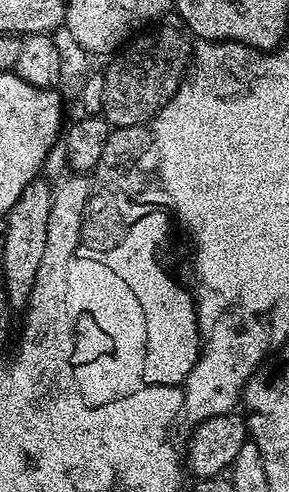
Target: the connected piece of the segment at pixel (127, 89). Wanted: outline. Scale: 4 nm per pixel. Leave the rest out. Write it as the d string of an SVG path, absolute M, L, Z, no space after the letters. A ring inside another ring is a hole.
M172 25L156 28L141 32L131 44L121 48L111 58L113 61L109 63L108 70L103 70L105 105L102 116L109 126L121 129L148 125L156 112L170 103L184 81L184 75L190 68L189 38Z

